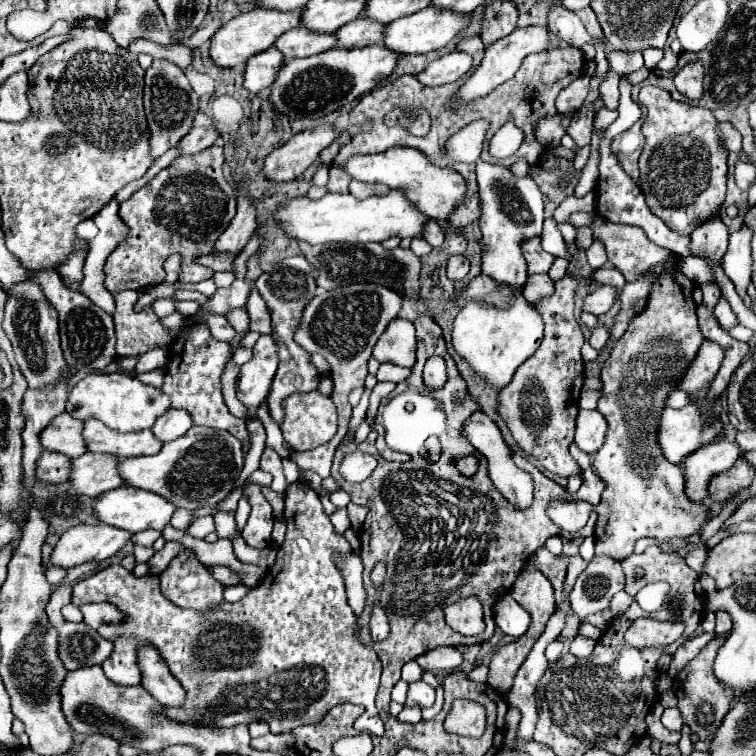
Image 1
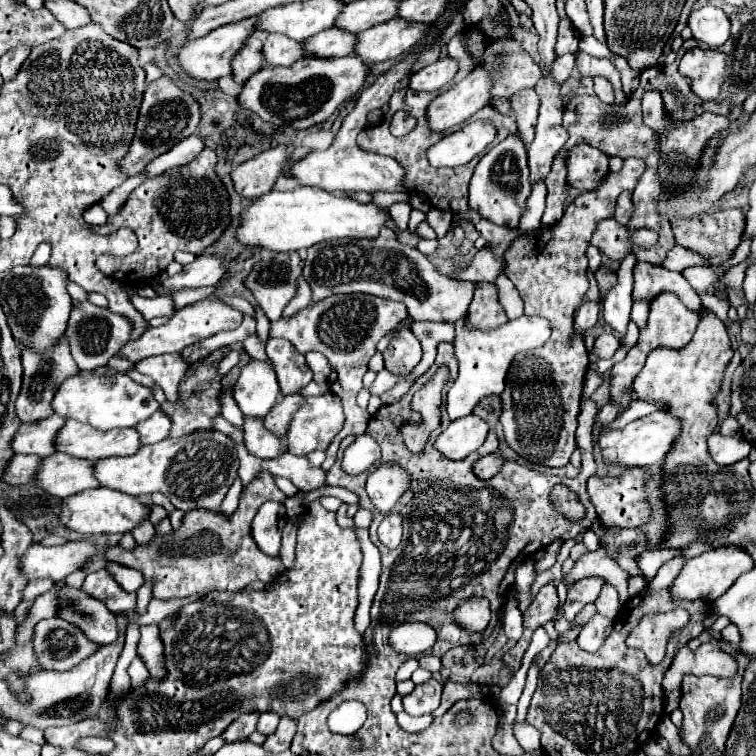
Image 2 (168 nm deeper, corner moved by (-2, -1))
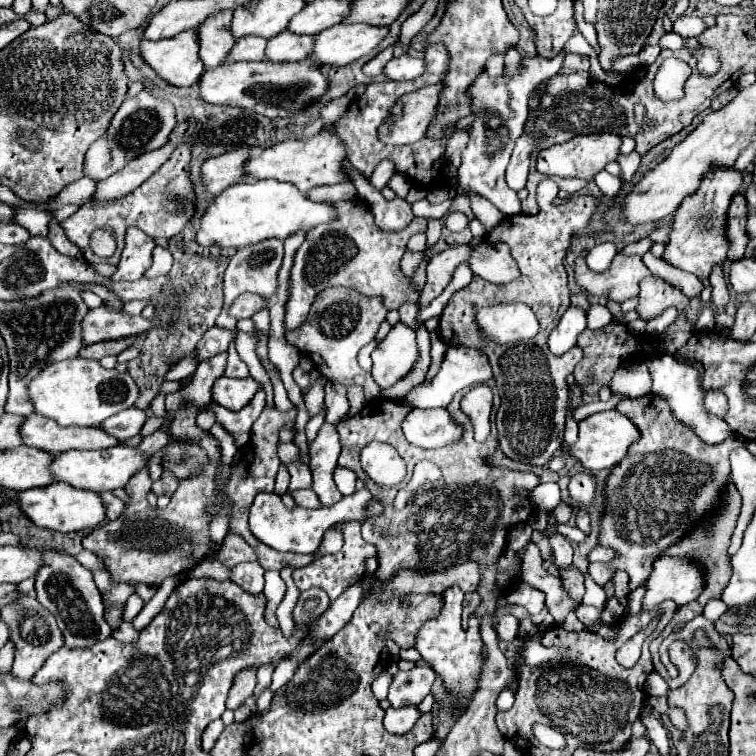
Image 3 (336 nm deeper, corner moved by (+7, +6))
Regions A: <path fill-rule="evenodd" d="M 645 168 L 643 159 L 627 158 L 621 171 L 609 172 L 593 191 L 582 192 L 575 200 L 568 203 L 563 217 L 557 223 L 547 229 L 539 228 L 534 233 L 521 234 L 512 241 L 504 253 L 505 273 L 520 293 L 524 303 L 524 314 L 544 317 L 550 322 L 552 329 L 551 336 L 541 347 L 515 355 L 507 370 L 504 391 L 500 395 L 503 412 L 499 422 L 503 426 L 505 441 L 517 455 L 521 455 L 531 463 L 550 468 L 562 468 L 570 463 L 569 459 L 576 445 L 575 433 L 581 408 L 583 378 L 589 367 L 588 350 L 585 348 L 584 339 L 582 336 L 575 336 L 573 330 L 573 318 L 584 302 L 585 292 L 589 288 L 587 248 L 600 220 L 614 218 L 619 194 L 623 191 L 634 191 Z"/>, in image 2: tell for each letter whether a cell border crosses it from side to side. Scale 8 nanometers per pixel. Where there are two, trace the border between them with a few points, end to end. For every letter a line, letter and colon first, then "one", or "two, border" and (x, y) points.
A: one

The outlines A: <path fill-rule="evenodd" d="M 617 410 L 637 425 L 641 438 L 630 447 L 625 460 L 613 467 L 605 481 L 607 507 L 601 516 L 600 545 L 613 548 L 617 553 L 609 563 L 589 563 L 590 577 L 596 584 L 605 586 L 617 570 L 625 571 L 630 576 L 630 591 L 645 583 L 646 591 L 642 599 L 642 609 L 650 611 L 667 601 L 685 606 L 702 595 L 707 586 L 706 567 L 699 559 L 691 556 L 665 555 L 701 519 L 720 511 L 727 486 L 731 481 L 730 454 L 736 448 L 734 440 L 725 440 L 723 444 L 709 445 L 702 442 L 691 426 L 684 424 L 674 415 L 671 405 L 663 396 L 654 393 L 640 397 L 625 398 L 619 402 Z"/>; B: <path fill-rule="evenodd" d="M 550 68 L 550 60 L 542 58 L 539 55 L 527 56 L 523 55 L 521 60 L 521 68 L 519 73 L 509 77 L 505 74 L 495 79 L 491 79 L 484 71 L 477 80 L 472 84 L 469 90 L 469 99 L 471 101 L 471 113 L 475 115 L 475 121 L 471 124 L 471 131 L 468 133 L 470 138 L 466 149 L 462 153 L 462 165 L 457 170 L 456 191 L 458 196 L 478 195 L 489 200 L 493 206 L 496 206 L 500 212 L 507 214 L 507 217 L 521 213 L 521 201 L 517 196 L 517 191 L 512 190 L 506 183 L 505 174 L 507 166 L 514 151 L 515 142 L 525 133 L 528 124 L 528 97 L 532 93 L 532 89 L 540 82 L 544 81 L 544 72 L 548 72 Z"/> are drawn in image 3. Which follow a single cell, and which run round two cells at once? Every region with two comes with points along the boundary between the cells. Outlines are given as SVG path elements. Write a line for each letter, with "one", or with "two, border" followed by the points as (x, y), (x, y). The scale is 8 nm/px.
A: two, border (664, 554), (653, 564), (649, 575), (644, 580), (645, 582)
B: one

